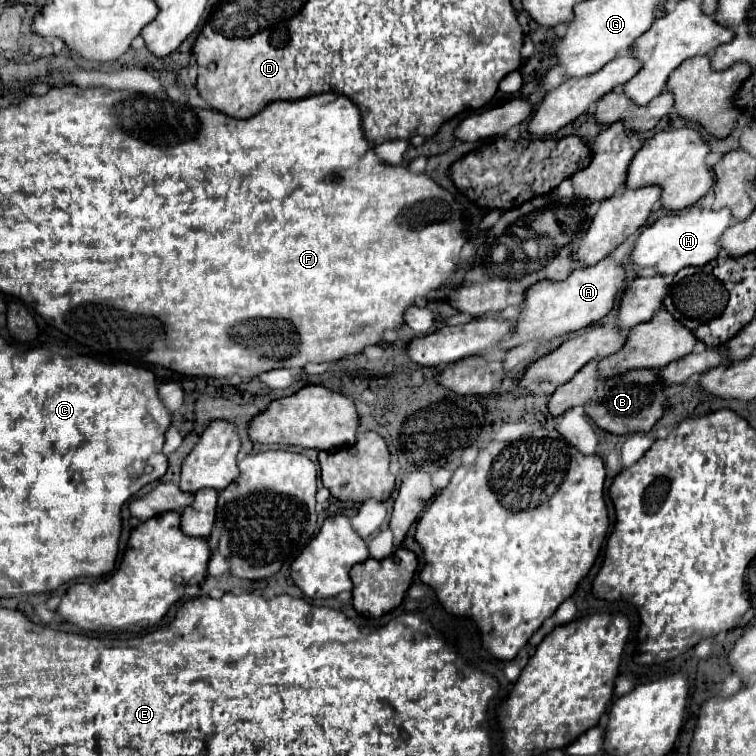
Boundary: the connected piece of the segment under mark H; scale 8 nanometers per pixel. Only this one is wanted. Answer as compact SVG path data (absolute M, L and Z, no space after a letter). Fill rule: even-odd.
M688 207L674 215L660 217L654 225L646 227L638 241L636 249L632 251L632 261L640 267L654 267L662 275L678 273L684 267L702 267L702 263L708 263L716 259L722 253L722 247L718 245L722 233L734 223L732 211L728 207L724 209L704 209L704 207Z

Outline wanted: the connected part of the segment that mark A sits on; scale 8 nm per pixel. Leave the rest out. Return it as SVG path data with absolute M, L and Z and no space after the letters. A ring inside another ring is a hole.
M612 255L604 257L596 265L574 269L570 277L564 281L534 283L534 287L530 287L526 293L524 309L516 321L518 327L514 329L514 339L510 339L510 343L506 343L506 347L500 347L500 349L510 349L514 345L520 345L532 339L554 339L558 335L564 335L600 321L612 311L618 289L624 283L626 283L626 267L622 263L616 263Z

